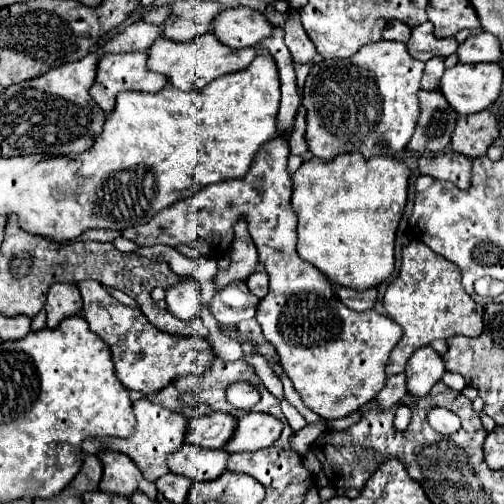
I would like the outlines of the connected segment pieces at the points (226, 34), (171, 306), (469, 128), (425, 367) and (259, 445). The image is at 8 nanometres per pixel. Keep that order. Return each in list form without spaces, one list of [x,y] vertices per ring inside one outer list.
[[[235,7],[225,9],[215,17],[211,29],[221,43],[233,49],[241,47],[257,47],[261,39],[267,39],[273,31],[263,11],[255,11],[251,7]]]
[[[187,277],[167,287],[165,303],[167,303],[167,309],[181,321],[189,321],[191,317],[195,317],[201,307],[201,295],[199,295],[197,281],[193,277]]]
[[[489,111],[463,115],[457,119],[451,147],[467,157],[483,157],[499,137],[499,125]]]
[[[429,345],[417,349],[407,363],[407,389],[417,397],[425,397],[431,387],[443,377],[445,363],[443,357]]]
[[[247,413],[239,417],[237,431],[233,439],[227,443],[227,451],[257,451],[269,447],[275,439],[279,439],[285,425],[273,415],[265,413]]]

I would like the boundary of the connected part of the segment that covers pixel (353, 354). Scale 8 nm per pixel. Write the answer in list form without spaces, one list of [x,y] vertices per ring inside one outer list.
[[[281,133],[269,143],[261,145],[257,151],[257,157],[253,159],[253,165],[249,173],[241,179],[231,179],[231,181],[221,181],[213,183],[209,187],[199,189],[193,197],[181,199],[175,205],[167,207],[165,211],[159,211],[149,223],[131,227],[123,231],[125,239],[131,239],[139,245],[169,245],[169,247],[179,247],[179,245],[191,245],[195,247],[203,257],[219,257],[223,251],[231,247],[233,241],[233,225],[245,217],[251,239],[257,245],[259,251],[259,261],[265,265],[269,273],[269,293],[261,299],[259,309],[257,309],[257,319],[263,329],[263,337],[275,347],[283,371],[289,375],[293,381],[295,389],[303,397],[305,405],[315,411],[323,419],[339,419],[347,417],[353,411],[357,411],[361,405],[367,401],[375,399],[381,387],[385,385],[385,365],[389,359],[391,349],[399,343],[403,331],[401,327],[379,313],[365,311],[351,311],[349,307],[341,305],[329,287],[329,281],[307,261],[303,261],[297,255],[297,215],[291,207],[291,177],[287,173],[287,157],[289,157],[289,145],[287,145],[287,135]]]

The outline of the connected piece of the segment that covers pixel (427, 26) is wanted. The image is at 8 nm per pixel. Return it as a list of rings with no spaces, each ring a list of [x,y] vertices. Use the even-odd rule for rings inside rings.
[[[429,21],[413,27],[411,29],[411,39],[407,43],[407,49],[409,49],[411,57],[415,57],[419,61],[429,61],[437,55],[447,57],[447,55],[455,53],[457,47],[459,47],[459,43],[455,41],[455,37],[437,39],[433,35],[433,23],[429,23]]]

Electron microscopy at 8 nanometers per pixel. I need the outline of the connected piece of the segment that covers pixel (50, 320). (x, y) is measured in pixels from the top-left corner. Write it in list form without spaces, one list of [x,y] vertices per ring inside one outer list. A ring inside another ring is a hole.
[[[53,283],[47,293],[47,327],[55,329],[65,317],[77,315],[81,311],[81,293],[75,283]]]

